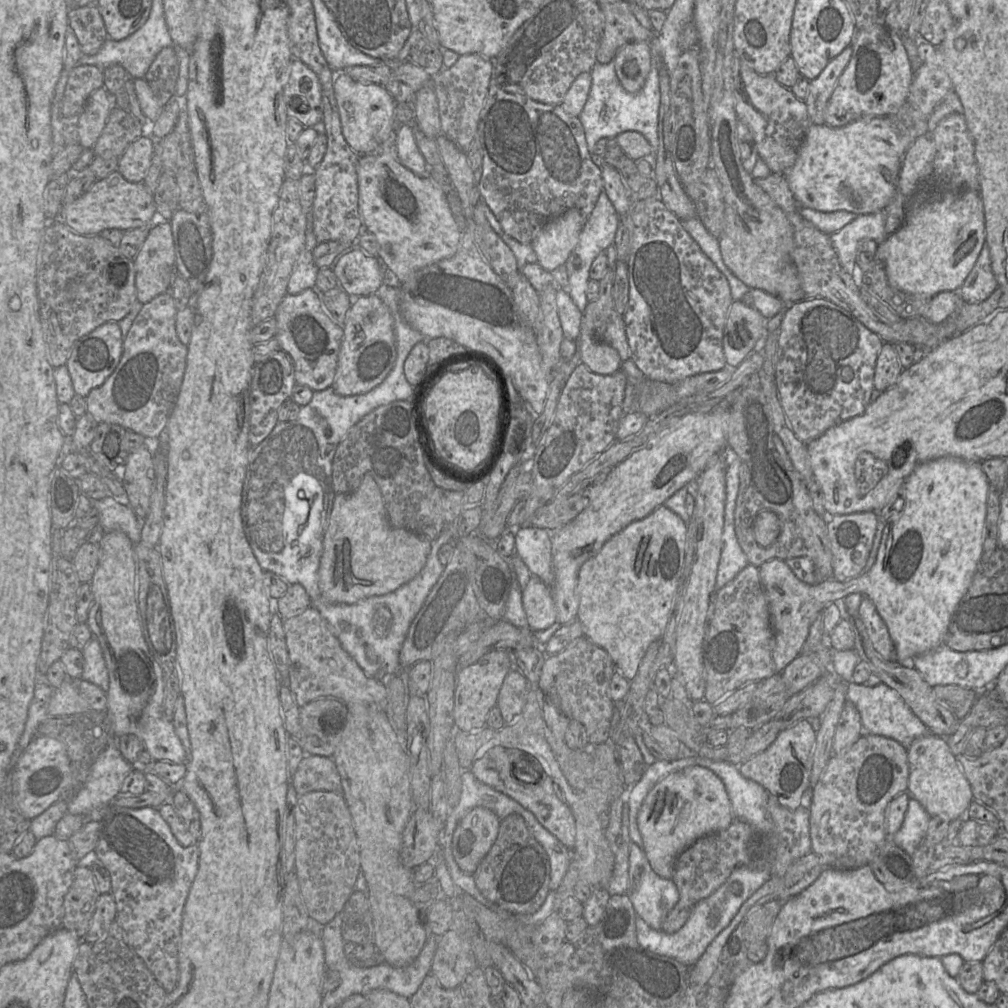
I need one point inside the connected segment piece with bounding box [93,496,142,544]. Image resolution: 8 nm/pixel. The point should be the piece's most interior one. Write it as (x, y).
(113, 515)

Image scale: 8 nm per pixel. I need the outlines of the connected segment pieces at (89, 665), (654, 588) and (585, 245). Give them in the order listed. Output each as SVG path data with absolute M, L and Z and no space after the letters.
M92 637L81 651L84 658L81 679L95 684L107 692L109 676L99 641Z
M661 505L608 539L579 571L577 619L582 625L584 637L604 649L616 669L630 682L636 676L648 647L663 636L669 622L684 568L686 541L687 524L672 510Z
M603 190L599 195L593 211L586 219L576 247L565 263L569 279L569 284L565 290L567 290L573 302L577 305L582 313L588 304L587 288L588 281L590 280L590 267L594 259L600 253L605 252L610 245L613 245L618 225L619 214L617 213L606 192Z

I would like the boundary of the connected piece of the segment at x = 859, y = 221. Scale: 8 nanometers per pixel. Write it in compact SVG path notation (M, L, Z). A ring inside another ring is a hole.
M884 211L859 215L839 231L829 235L839 263L846 273L855 273L856 251L862 239L871 239L879 243L888 236L885 233L885 222Z

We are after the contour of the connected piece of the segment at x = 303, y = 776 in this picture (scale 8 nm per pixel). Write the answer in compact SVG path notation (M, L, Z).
M305 755L291 778L299 796L312 791L342 794L341 777L332 757Z

